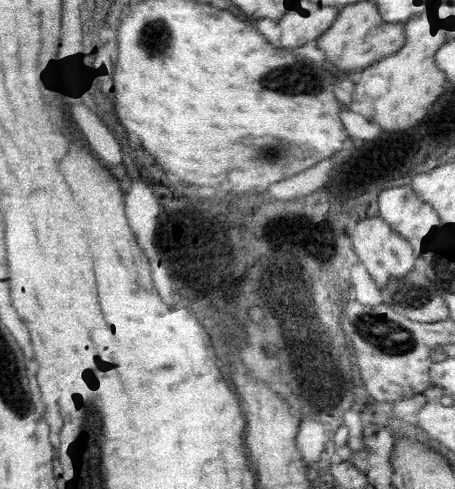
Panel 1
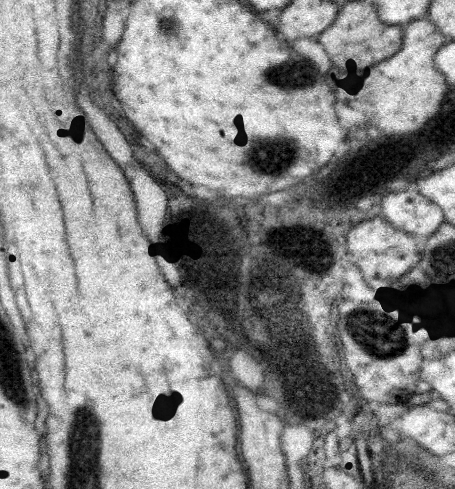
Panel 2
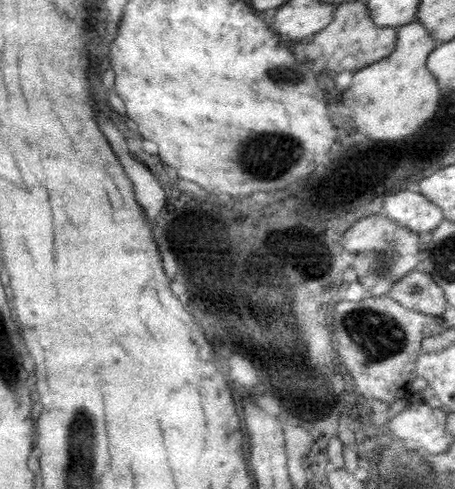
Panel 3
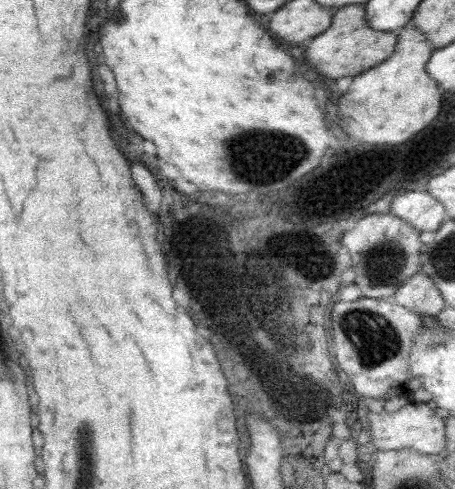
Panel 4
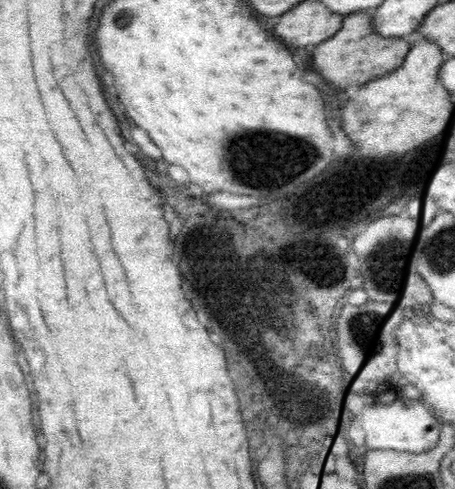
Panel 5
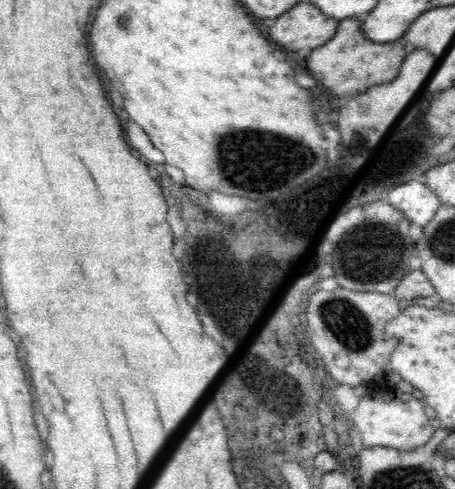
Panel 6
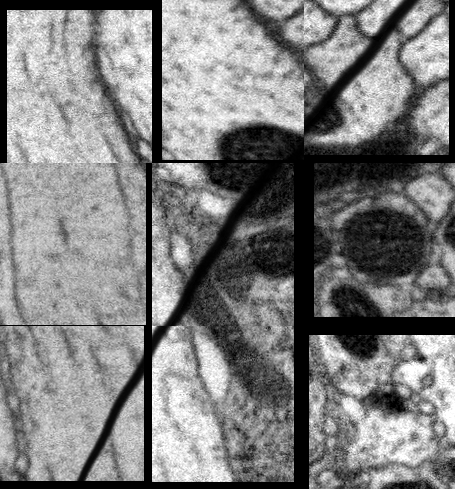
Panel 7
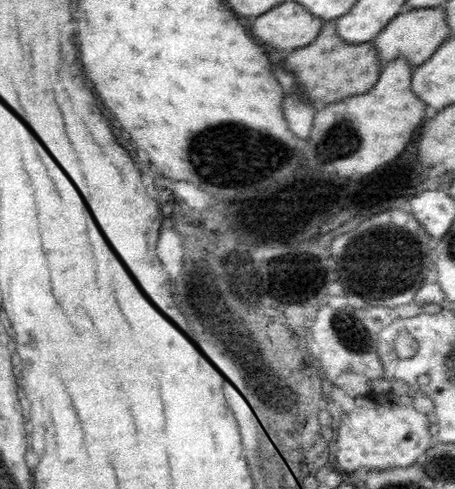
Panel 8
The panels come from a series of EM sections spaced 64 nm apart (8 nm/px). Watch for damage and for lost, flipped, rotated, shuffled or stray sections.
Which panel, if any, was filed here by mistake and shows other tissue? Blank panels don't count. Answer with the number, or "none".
none

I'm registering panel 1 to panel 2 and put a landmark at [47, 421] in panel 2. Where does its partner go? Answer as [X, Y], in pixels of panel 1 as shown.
[56, 415]

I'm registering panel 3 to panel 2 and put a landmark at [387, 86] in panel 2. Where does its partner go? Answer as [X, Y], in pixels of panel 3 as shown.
[384, 85]

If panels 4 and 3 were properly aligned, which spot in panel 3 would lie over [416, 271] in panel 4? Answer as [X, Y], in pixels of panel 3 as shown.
[417, 269]

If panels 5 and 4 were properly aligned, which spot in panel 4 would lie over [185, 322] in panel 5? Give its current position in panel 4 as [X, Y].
[176, 319]

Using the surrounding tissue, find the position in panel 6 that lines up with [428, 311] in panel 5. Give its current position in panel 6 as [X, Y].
[428, 307]

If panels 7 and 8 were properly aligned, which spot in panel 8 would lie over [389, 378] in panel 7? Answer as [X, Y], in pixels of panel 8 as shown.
[386, 377]

